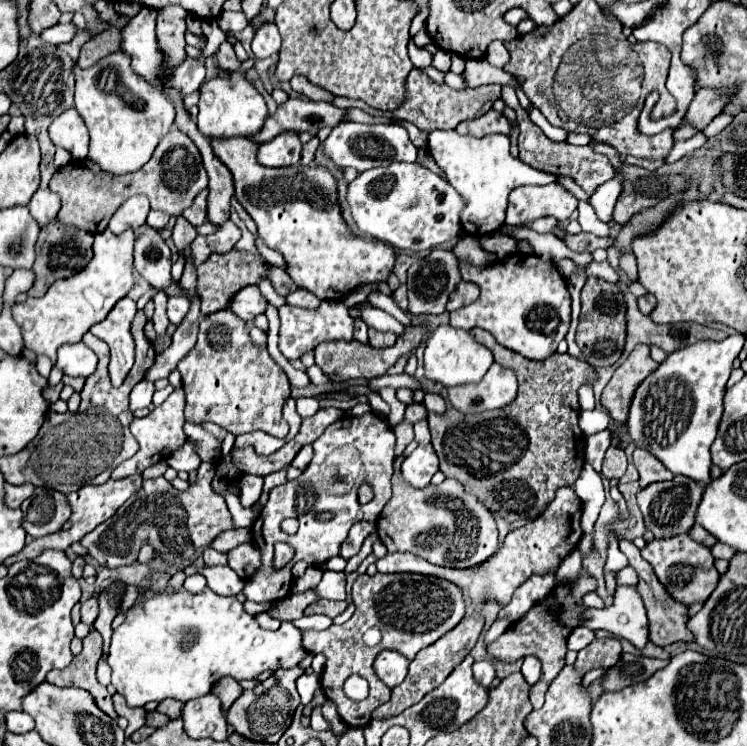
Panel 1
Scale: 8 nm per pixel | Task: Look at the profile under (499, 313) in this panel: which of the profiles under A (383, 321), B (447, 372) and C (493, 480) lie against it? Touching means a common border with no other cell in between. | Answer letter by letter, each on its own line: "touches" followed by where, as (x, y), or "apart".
A: apart
B: touches (458, 327)
C: touches (510, 348)

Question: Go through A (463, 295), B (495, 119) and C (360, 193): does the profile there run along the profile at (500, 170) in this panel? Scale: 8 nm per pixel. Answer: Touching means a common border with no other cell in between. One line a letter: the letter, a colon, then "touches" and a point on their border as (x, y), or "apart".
A: apart
B: touches (479, 136)
C: touches (461, 196)

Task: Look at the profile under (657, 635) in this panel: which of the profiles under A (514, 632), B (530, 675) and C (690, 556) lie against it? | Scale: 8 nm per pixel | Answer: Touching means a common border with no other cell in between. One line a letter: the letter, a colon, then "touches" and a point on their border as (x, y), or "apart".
A: apart
B: apart
C: touches (659, 580)

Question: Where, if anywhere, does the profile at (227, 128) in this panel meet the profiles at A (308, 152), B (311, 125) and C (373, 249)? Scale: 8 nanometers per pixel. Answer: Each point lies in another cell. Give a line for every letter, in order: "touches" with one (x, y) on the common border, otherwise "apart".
A: apart
B: touches (262, 126)
C: touches (231, 137)

